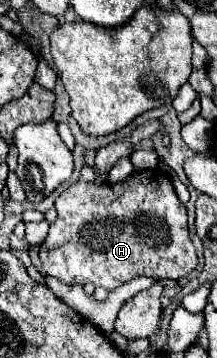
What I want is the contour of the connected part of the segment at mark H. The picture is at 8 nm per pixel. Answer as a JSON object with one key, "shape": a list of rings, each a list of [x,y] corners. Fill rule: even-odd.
{"shape":[[[161,169],[135,171],[129,179],[113,185],[77,181],[55,199],[55,209],[59,217],[51,225],[45,241],[41,243],[39,259],[43,263],[45,273],[57,277],[61,283],[67,285],[93,283],[95,287],[111,291],[141,275],[177,281],[189,275],[197,265],[197,255],[187,227],[187,209],[177,199],[171,177]]]}

